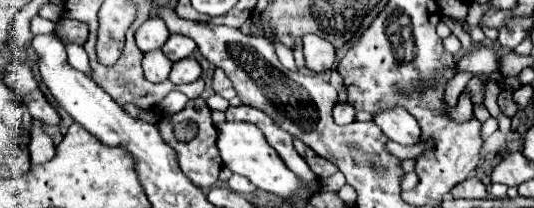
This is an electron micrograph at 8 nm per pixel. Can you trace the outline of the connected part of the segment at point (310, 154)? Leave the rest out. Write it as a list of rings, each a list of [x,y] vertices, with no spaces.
[[[295,139],[295,149],[297,149],[297,153],[309,163],[309,167],[313,169],[313,173],[315,173],[317,177],[325,179],[325,177],[329,177],[329,175],[333,175],[333,173],[337,171],[337,167],[335,167],[331,161],[319,157],[315,151],[311,151],[307,145],[303,145],[303,141]]]

